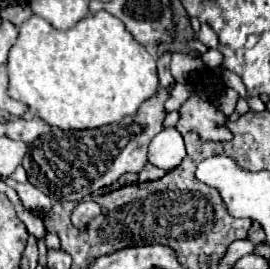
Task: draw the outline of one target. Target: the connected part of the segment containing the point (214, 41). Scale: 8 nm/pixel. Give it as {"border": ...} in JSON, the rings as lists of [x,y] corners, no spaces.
{"border":[[[202,24],[202,30],[198,34],[202,34],[202,44],[204,46],[218,48],[218,36],[216,36],[216,32],[212,32],[212,28],[208,28],[208,24]]]}

